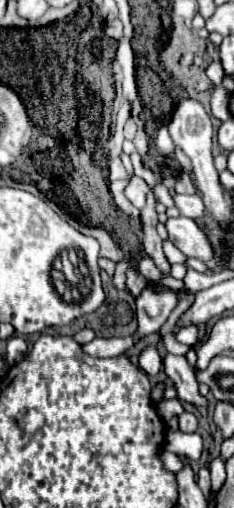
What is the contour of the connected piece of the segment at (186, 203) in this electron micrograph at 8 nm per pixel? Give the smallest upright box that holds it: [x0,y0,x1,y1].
[174,195,204,219]

